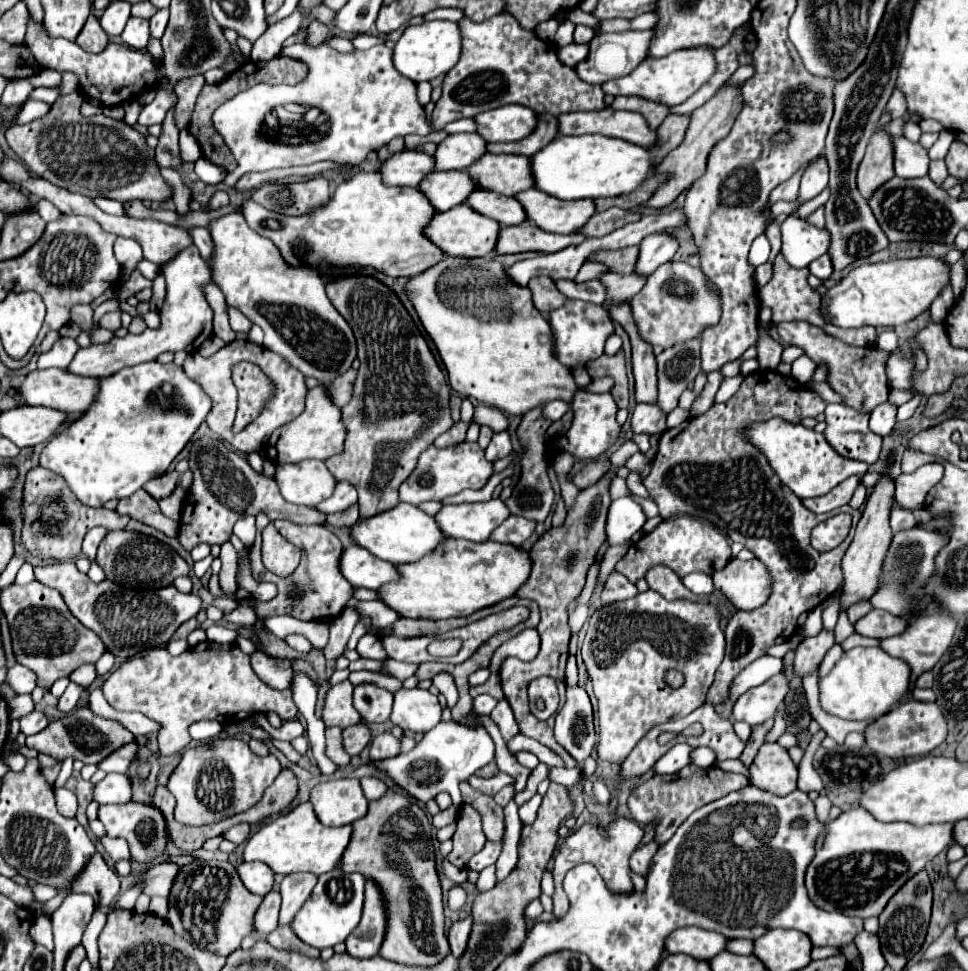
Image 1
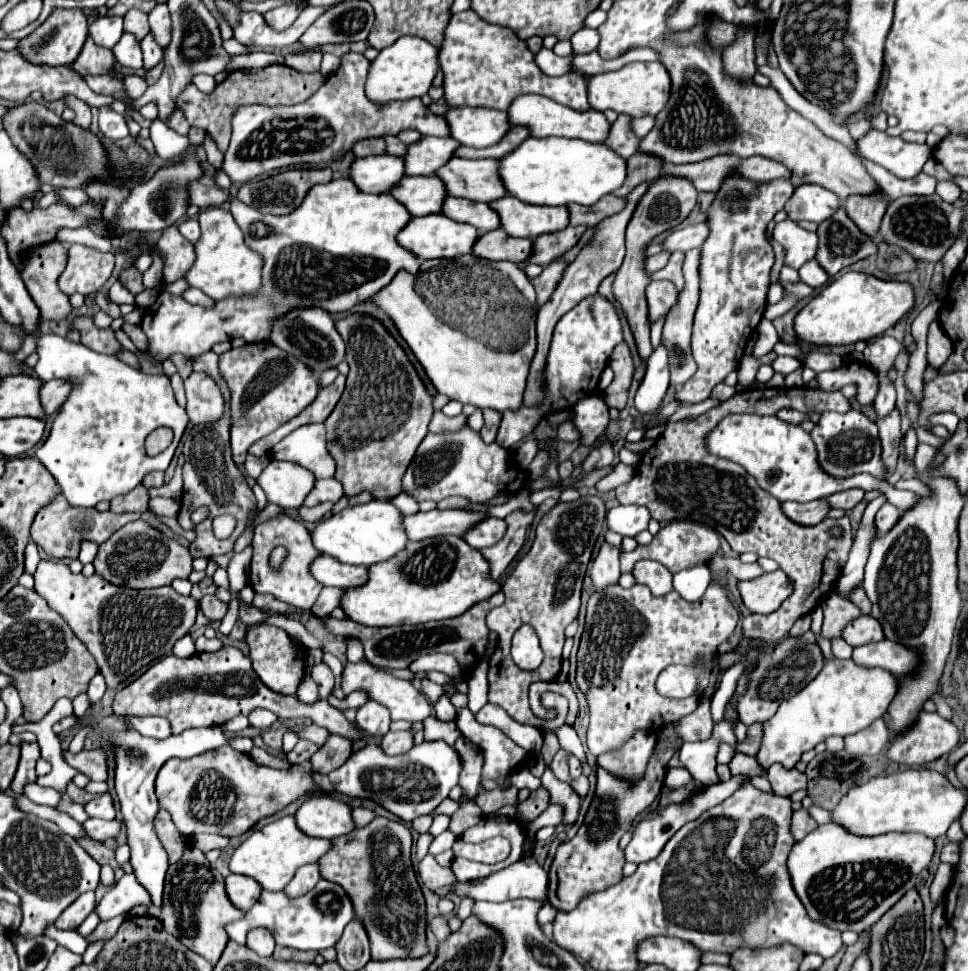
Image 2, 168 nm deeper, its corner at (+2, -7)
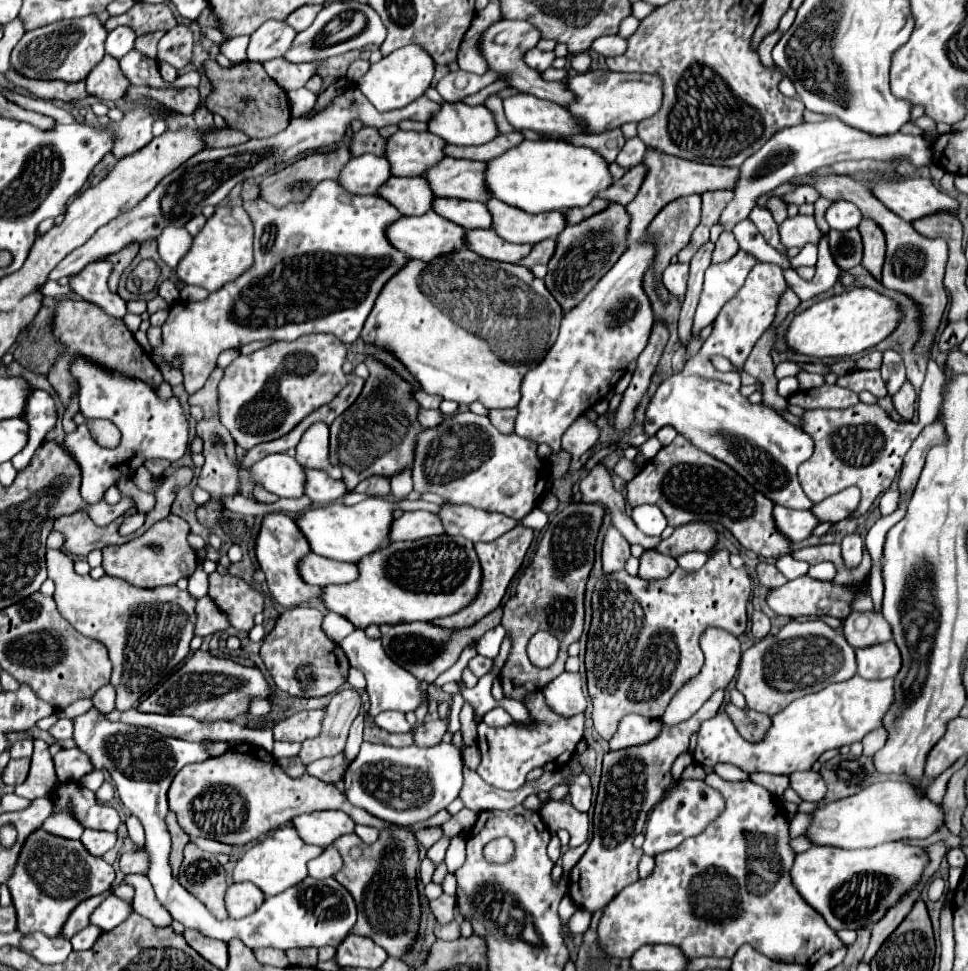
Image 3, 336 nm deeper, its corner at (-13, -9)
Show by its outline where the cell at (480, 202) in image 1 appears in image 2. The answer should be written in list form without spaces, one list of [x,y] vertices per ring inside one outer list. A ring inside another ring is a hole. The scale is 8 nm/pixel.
[[[448,197],[444,201],[442,213],[454,221],[474,225],[482,233],[494,231],[500,227],[500,217],[494,213],[494,209],[488,203],[476,203],[476,201],[468,201],[468,199]]]

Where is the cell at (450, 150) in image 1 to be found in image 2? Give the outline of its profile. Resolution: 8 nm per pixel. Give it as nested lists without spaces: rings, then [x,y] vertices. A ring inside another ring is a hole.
[[[422,137],[408,147],[404,157],[406,175],[436,175],[436,171],[452,159],[458,147],[460,143],[452,137]]]

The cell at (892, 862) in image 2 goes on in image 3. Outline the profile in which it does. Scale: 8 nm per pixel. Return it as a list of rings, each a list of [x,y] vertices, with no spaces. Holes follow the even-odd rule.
[[[883,843],[871,849],[843,851],[837,847],[811,847],[795,857],[791,883],[797,893],[823,915],[831,929],[859,929],[881,919],[883,911],[915,885],[915,879],[927,867],[927,855],[921,847],[905,843]]]

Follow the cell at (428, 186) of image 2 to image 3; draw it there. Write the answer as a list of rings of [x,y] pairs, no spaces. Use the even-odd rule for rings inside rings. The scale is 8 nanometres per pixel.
[[[389,177],[377,195],[389,201],[401,215],[423,215],[431,209],[431,187],[423,177]]]

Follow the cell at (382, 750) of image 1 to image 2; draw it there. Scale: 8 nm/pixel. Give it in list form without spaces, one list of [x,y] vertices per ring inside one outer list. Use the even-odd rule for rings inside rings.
[[[396,731],[396,733],[386,733],[380,741],[380,747],[386,755],[402,755],[408,749],[412,749],[412,731]]]

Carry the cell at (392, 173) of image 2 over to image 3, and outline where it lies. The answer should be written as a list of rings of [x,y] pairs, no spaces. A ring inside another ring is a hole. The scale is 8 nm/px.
[[[377,155],[351,157],[349,163],[341,169],[337,183],[353,195],[375,195],[375,191],[391,177],[387,159]]]

